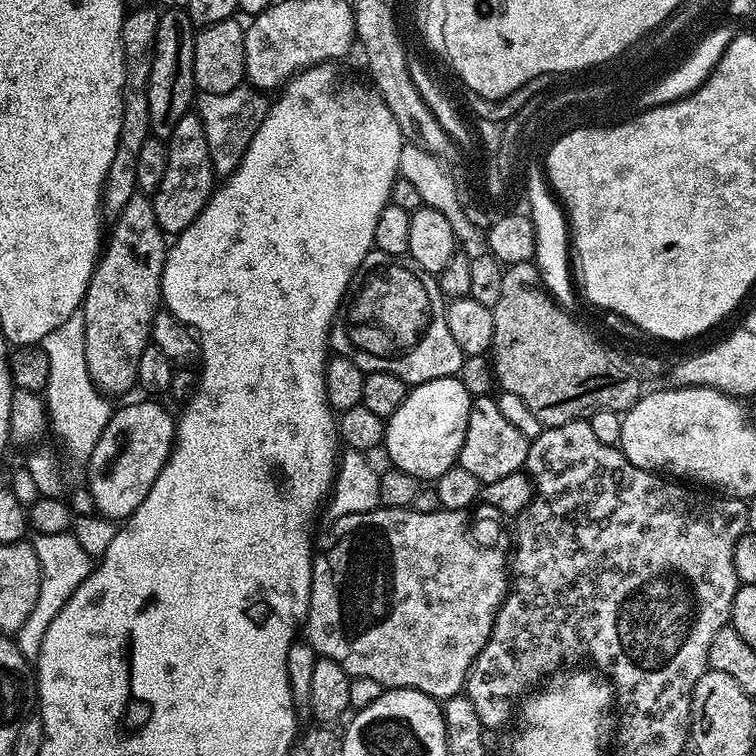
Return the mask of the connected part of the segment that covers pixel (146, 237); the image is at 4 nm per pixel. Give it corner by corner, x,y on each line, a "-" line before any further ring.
147,195
132,196
113,224
112,237
103,245
82,305
86,370
108,398
137,387
138,362
150,343
152,323
162,304
160,287
169,250
166,233
154,218
154,206

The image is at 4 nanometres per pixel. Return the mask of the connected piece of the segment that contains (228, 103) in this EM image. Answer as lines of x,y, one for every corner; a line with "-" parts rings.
243,84
225,94
210,94
200,92
194,100
194,114
202,122
205,131
207,150
213,173
220,178
230,176
240,165
244,152
248,149
250,138
268,112
269,97
263,91
250,84

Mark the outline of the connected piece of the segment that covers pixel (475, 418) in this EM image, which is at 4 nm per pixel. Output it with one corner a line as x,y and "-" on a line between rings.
477,395
470,406
470,414
466,422
466,438
462,442
462,450
458,461
459,467
470,470
481,485
497,482
508,474
521,471
528,462
528,445
530,441
510,422
506,422
502,410
498,410
495,399
490,395

